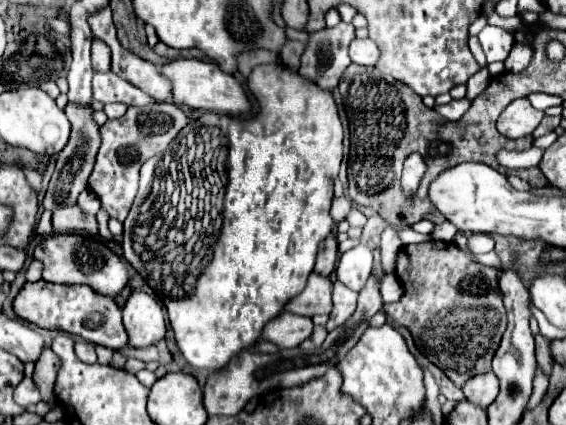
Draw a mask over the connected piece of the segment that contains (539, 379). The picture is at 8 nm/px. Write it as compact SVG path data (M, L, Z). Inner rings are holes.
M537 368L535 378L533 378L533 394L531 394L531 400L529 400L527 408L535 408L535 404L539 404L539 398L543 398L543 394L547 392L547 386L549 386L547 374L541 368Z

